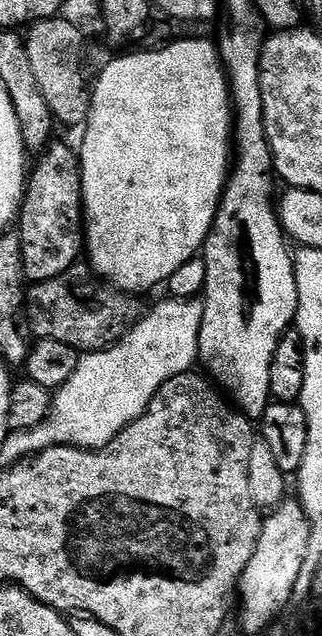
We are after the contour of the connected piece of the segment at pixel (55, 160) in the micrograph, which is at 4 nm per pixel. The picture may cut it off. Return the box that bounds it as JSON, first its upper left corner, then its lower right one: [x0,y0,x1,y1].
[18,140,86,284]

